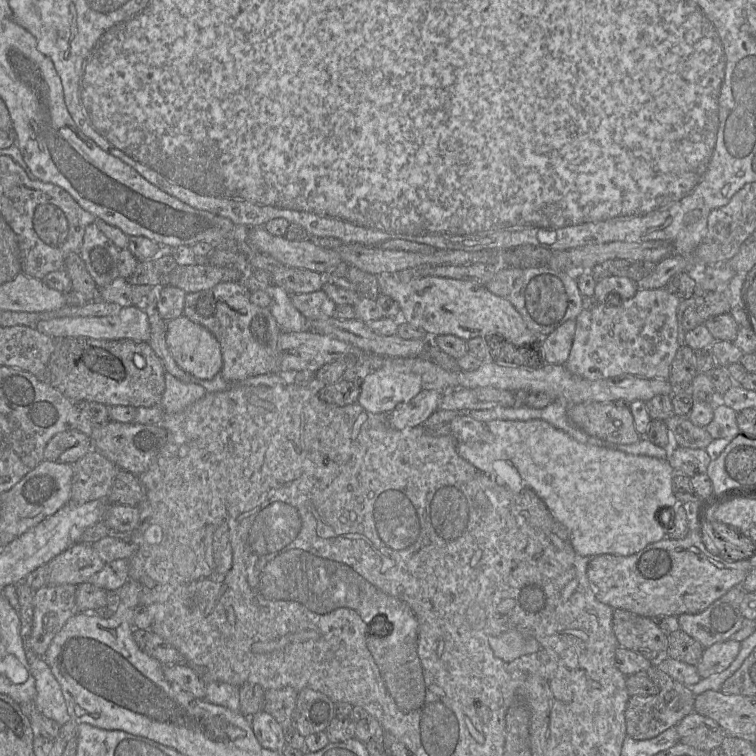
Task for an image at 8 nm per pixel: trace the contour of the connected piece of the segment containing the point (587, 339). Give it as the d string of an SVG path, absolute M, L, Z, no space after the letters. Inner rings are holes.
M639 289L634 297L617 307L599 305L585 310L576 318L572 348L564 365L572 374L587 380L602 380L623 374L647 379L668 380L672 362L680 347L678 339L677 310L680 299L663 289Z

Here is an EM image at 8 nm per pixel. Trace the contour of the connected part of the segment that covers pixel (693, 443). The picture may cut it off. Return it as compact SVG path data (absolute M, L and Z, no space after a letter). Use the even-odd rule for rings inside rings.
M672 415L665 420L672 446L705 449L713 440L704 427L694 425L688 416Z

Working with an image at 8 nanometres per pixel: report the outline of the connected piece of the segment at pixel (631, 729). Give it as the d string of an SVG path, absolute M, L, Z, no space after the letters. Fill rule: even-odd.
M653 663L646 673L658 686L659 693L650 696L630 697L625 710L627 734L635 740L651 739L676 726L684 717L694 712L695 695L690 687L671 678Z

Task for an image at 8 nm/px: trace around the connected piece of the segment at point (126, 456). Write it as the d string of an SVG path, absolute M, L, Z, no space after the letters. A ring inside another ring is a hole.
M108 421L94 425L91 435L92 450L108 458L120 469L135 476L146 472L168 440L168 432L161 424L122 423Z

